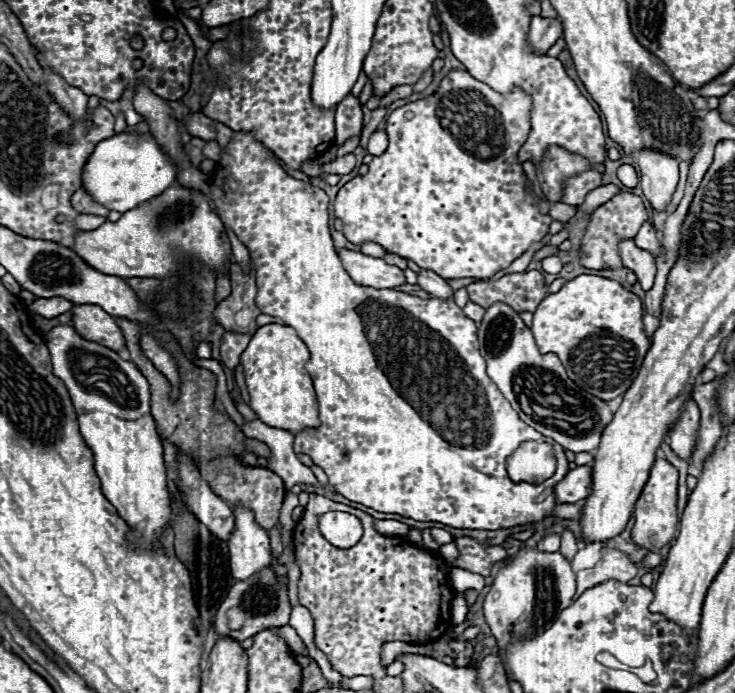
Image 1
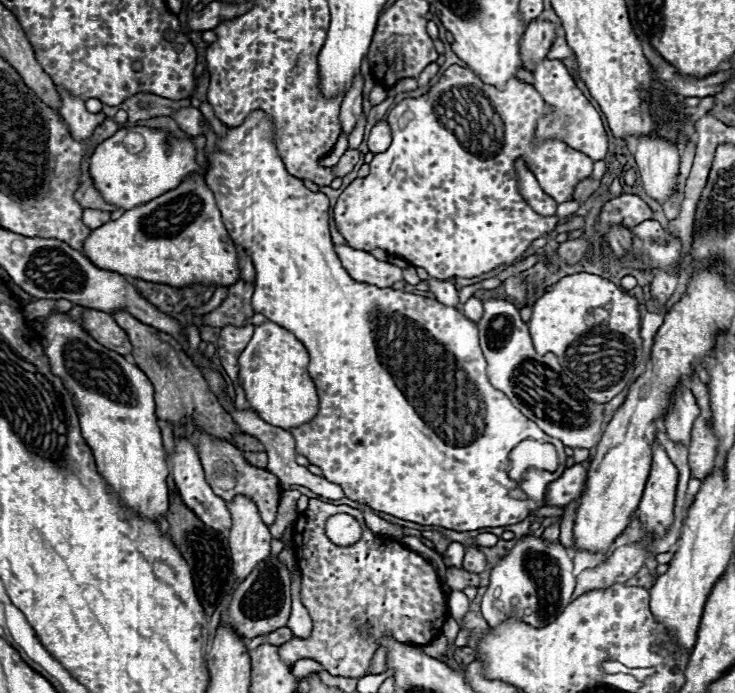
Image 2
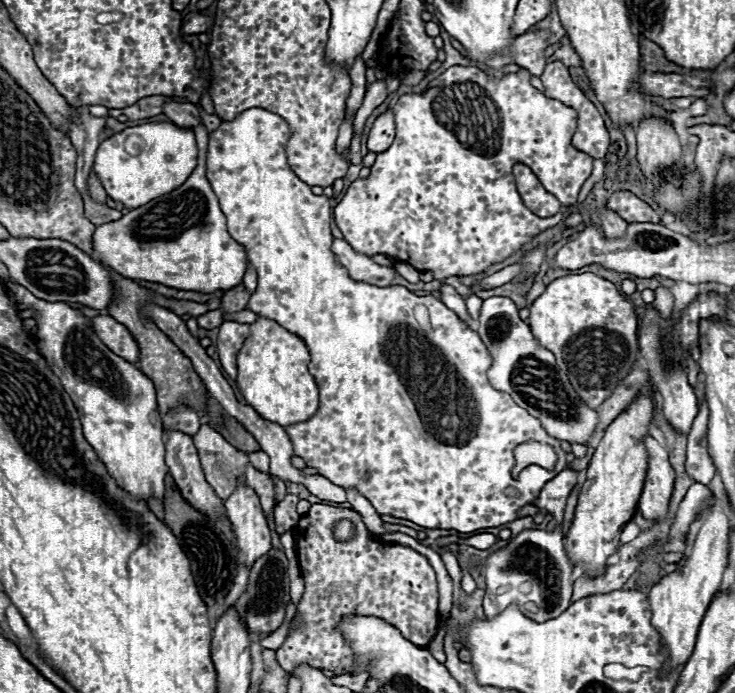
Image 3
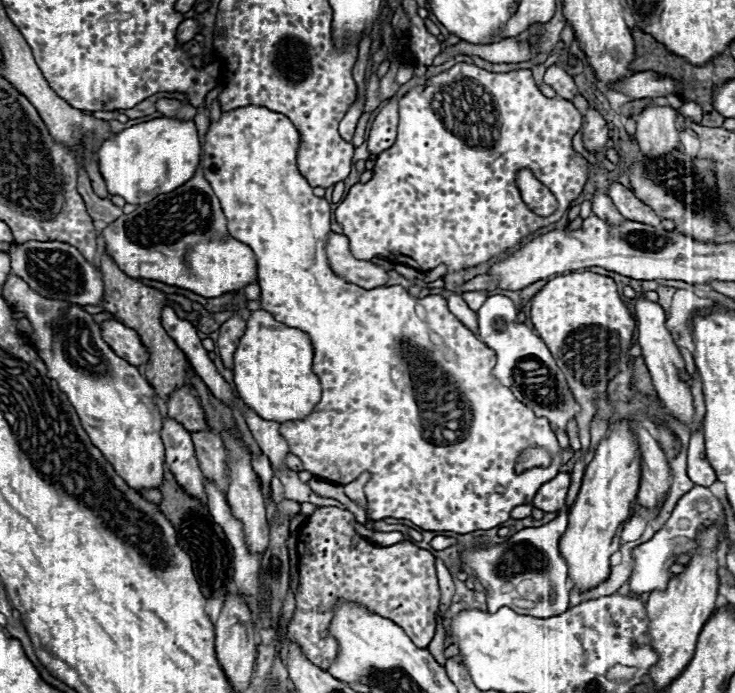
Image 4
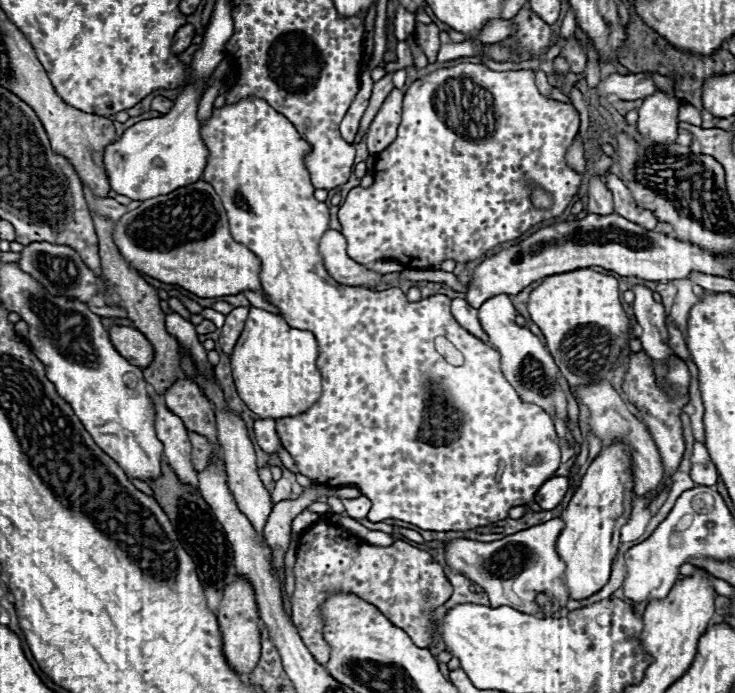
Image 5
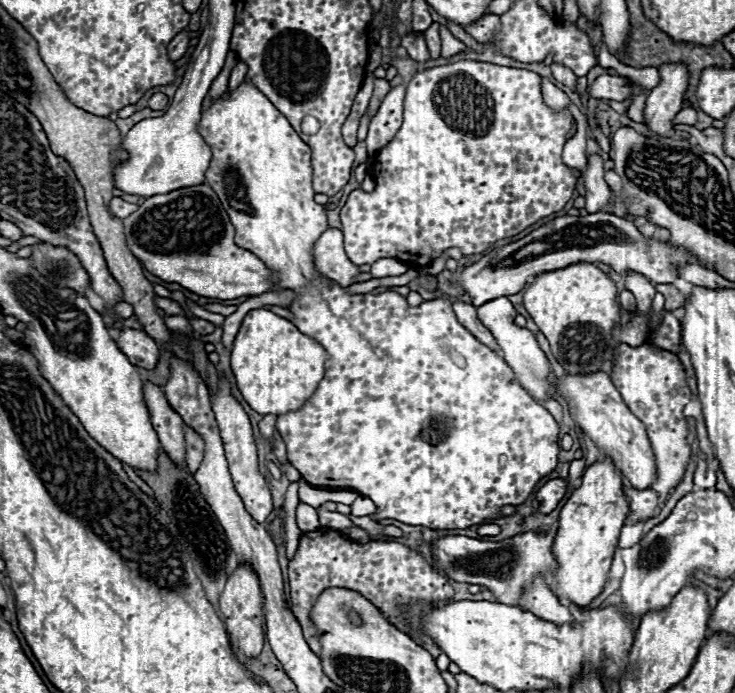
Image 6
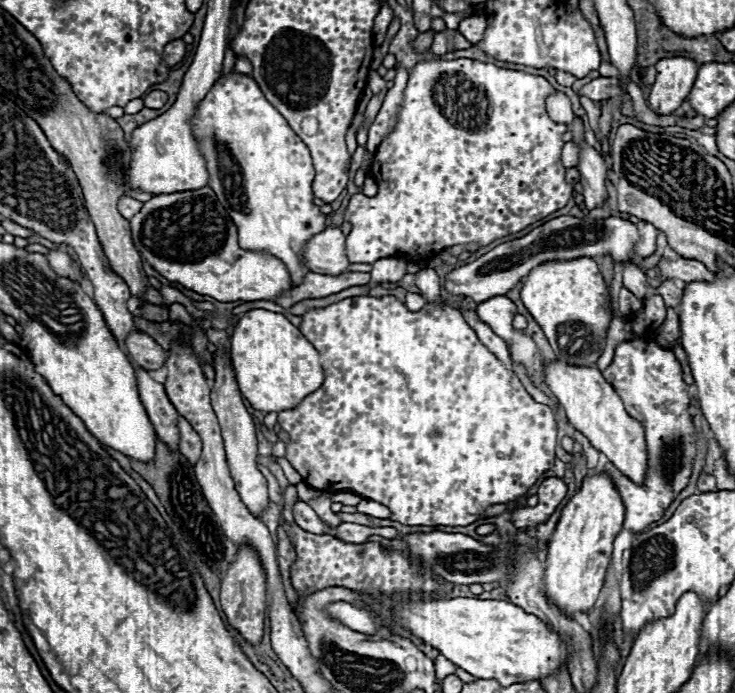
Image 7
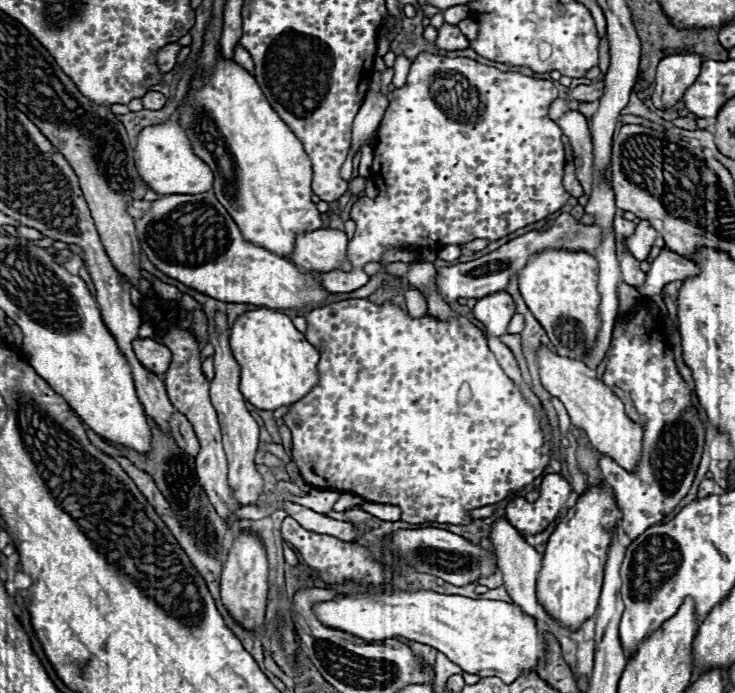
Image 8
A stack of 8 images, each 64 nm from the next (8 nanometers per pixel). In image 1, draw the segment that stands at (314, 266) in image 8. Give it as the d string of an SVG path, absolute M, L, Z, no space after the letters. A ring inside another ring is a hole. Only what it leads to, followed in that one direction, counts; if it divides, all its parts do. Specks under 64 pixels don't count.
M340 250L342 264L350 278L362 286L372 288L396 288L406 284L404 272L398 266L386 264L382 258L372 258L360 250Z

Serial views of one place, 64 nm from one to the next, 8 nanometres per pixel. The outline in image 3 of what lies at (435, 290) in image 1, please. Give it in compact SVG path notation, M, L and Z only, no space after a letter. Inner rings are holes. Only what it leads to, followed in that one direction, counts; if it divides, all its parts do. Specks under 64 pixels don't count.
M442 284L440 286L440 300L450 308L450 310L454 310L464 322L468 322L468 324L472 324L472 318L470 318L470 314L468 314L468 310L466 310L466 302L464 302L464 298L452 288L452 286L446 286L446 284Z

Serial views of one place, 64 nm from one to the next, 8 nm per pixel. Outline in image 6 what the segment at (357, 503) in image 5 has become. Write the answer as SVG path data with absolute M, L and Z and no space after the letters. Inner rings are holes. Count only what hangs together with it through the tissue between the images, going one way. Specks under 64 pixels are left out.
M360 496L350 508L352 508L352 514L354 516L370 516L370 514L376 514L378 512L376 504L370 498L364 498L364 496Z

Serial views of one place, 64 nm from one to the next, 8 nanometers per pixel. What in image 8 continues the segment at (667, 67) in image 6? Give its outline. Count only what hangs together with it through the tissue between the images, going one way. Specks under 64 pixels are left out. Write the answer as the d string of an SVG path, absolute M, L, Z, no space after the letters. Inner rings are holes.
M696 52L664 56L656 72L656 88L652 94L654 106L660 110L672 108L684 96L684 90L698 78L702 62L702 56Z

